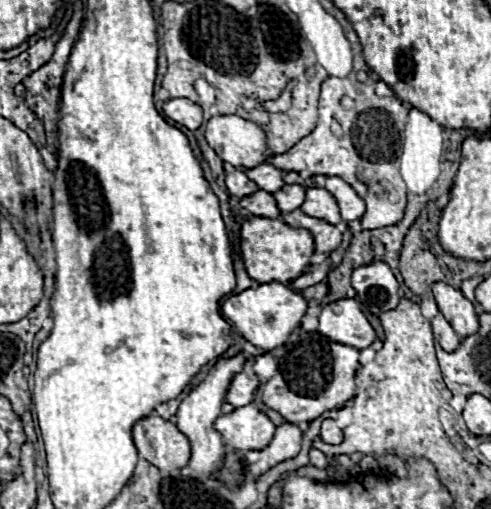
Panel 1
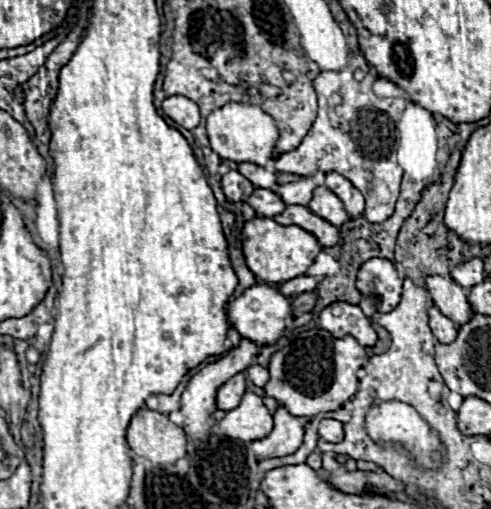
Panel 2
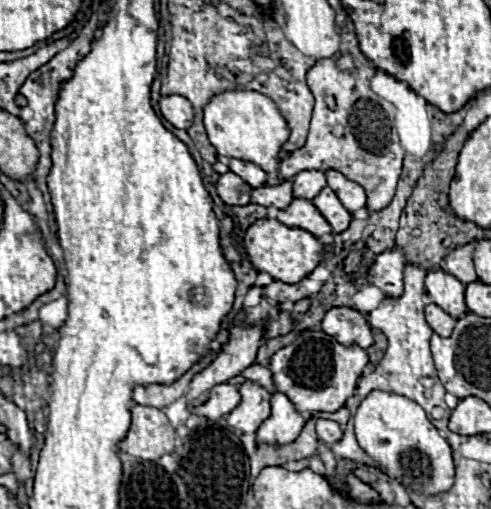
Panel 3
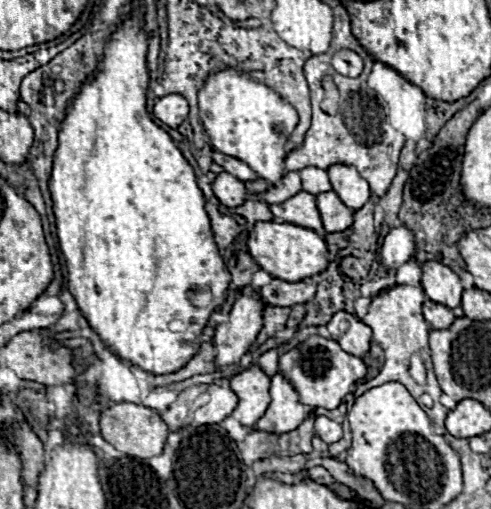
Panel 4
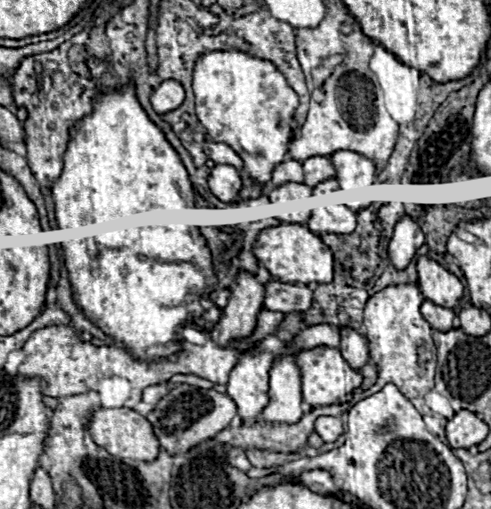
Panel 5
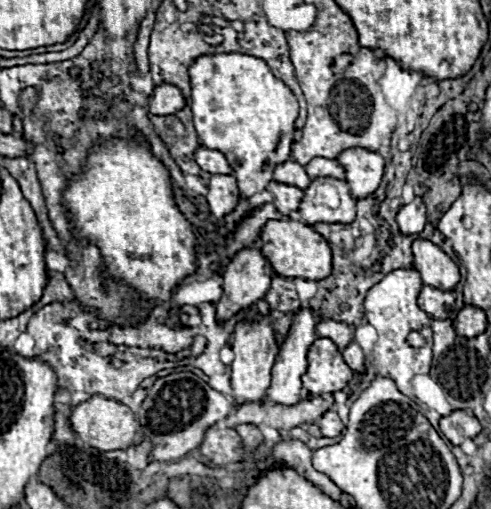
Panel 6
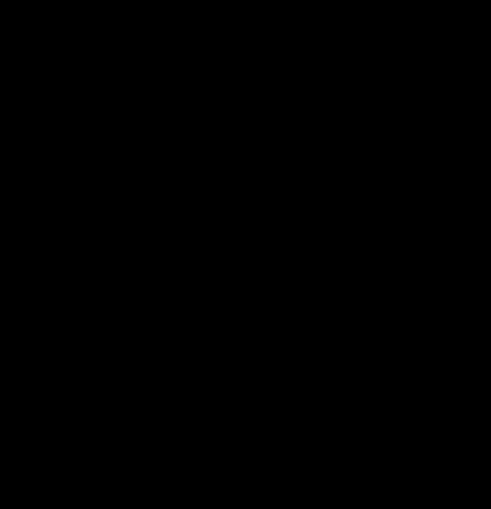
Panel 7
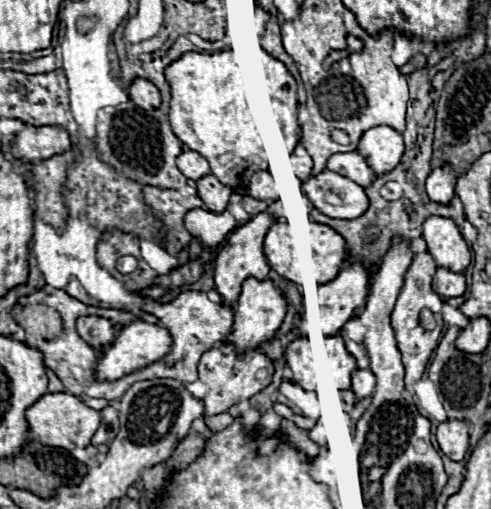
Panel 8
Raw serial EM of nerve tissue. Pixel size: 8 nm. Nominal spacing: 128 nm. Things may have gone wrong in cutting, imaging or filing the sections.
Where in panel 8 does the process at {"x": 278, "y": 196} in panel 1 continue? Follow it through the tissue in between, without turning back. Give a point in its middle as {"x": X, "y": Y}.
{"x": 352, "y": 165}

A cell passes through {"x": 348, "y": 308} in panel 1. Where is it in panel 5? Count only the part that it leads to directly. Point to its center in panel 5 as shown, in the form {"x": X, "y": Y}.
{"x": 354, "y": 348}

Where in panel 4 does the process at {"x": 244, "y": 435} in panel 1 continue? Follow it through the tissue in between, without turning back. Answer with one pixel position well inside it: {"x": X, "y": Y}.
{"x": 253, "y": 387}

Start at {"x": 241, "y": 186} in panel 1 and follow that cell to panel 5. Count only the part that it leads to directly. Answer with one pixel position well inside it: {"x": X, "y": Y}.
{"x": 225, "y": 183}

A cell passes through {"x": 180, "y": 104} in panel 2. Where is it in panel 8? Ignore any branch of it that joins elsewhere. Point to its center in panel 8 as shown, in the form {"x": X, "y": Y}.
{"x": 143, "y": 93}

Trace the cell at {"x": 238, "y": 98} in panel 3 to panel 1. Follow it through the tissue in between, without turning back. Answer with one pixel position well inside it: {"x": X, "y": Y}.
{"x": 238, "y": 142}

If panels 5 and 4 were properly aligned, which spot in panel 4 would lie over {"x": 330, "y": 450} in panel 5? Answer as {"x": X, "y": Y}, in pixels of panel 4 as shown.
{"x": 330, "y": 447}

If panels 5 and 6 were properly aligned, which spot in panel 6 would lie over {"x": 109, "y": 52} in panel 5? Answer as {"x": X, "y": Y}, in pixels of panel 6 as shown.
{"x": 110, "y": 62}

